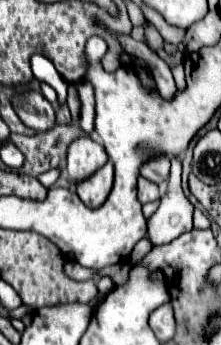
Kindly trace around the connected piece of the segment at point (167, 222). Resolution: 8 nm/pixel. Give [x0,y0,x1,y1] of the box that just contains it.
[148,159,194,245]

